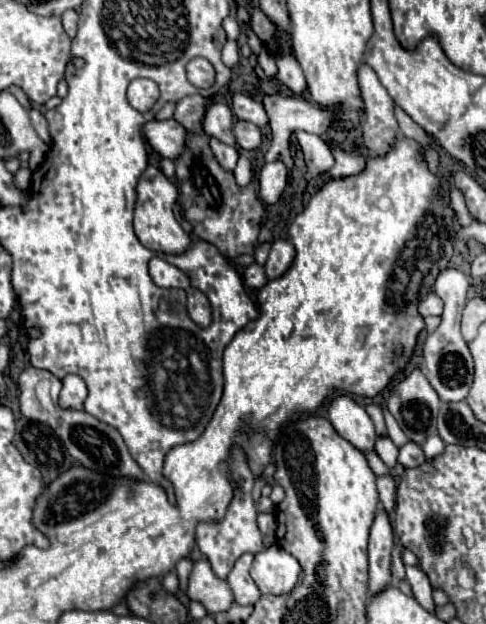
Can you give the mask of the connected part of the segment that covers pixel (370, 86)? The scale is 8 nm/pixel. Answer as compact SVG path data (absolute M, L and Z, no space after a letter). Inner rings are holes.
M369 65L359 67L359 89L365 101L363 143L371 157L383 157L397 141L399 125L393 111L395 101Z

